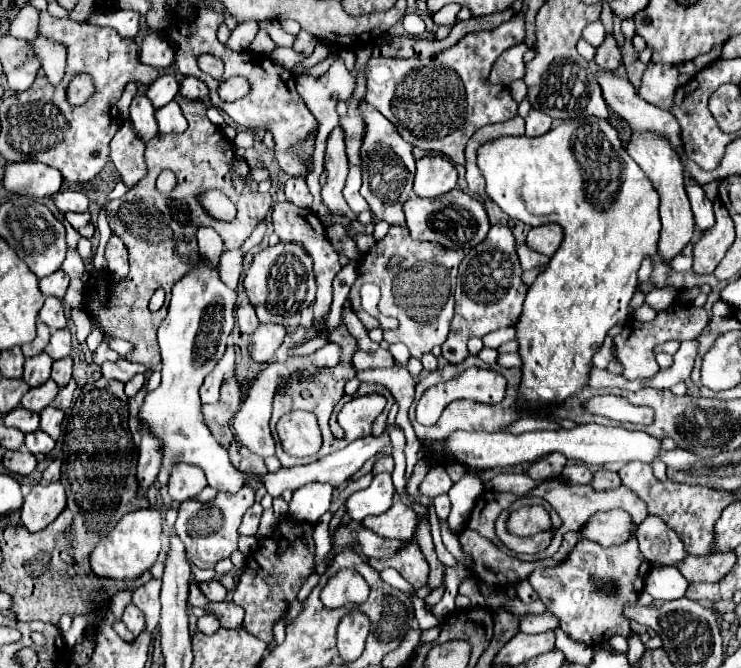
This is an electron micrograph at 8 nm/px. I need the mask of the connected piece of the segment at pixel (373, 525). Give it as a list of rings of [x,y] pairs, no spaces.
[[[395,493],[393,497],[393,505],[375,517],[367,517],[363,519],[363,525],[367,529],[373,529],[375,533],[387,537],[387,539],[399,539],[399,541],[409,541],[419,525],[419,517],[417,513],[405,505],[399,497],[399,493]]]

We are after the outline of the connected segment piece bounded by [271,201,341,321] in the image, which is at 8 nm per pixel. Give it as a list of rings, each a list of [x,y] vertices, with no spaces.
[[[283,201],[283,203],[275,203],[273,205],[273,227],[275,227],[275,233],[279,235],[281,241],[293,241],[293,243],[301,243],[309,255],[313,257],[313,271],[315,271],[315,279],[317,279],[317,299],[315,299],[315,321],[321,319],[321,317],[327,317],[327,311],[329,311],[329,305],[331,305],[331,283],[333,283],[333,277],[337,275],[337,271],[341,269],[341,263],[339,263],[339,257],[337,253],[333,251],[329,239],[327,239],[327,233],[325,233],[325,225],[321,223],[321,219],[309,211],[309,209],[301,209],[289,201]]]

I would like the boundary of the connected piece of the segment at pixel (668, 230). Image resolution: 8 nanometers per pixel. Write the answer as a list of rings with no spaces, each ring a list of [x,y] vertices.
[[[631,131],[631,137],[627,141],[627,153],[645,171],[645,175],[649,177],[649,181],[653,183],[655,191],[661,197],[659,215],[661,215],[663,229],[661,229],[661,241],[659,241],[659,255],[663,257],[663,261],[669,261],[683,251],[683,247],[691,241],[691,235],[695,229],[693,213],[689,207],[687,193],[685,193],[683,165],[675,149],[671,147],[671,143],[663,135],[657,135],[655,131]]]

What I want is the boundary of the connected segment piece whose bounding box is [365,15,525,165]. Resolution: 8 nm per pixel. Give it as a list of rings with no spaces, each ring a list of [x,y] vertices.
[[[515,15],[497,29],[465,35],[453,47],[427,59],[371,57],[365,65],[365,101],[383,113],[411,145],[425,151],[439,151],[455,163],[465,165],[465,145],[479,127],[513,119],[517,115],[517,103],[509,95],[507,87],[489,85],[485,77],[491,73],[495,59],[505,49],[521,43],[523,37],[523,17]]]

